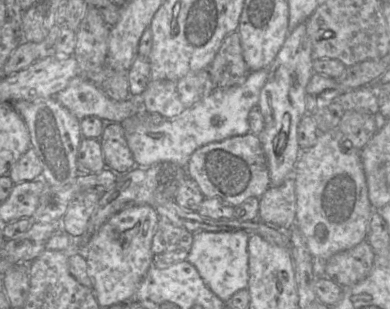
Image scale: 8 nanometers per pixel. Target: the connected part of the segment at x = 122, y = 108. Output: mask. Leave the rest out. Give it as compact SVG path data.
M76 77L55 98L79 120L89 116L96 116L101 120L115 123L137 115L143 110L141 96L132 96L125 101L116 101L96 84L85 77Z

